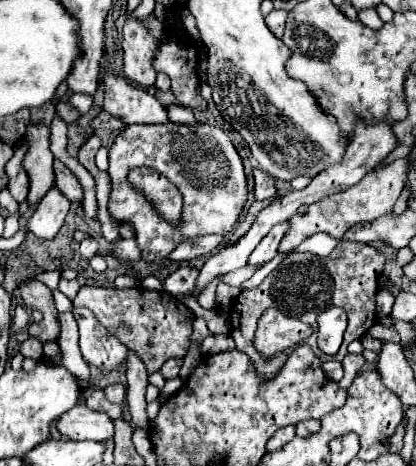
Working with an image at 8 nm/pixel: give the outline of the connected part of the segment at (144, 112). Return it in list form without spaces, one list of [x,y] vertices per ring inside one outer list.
[[[105,56],[99,62],[99,70],[103,72],[103,110],[111,116],[121,118],[127,126],[129,124],[157,124],[167,122],[167,112],[163,104],[149,96],[141,86],[129,84],[125,78],[115,76],[107,70]]]

